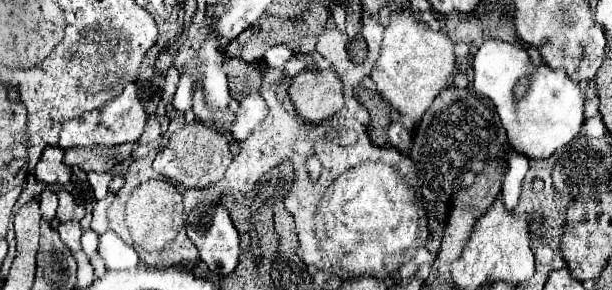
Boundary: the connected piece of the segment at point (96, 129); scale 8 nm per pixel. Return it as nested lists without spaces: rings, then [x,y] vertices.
[[[127,83],[123,93],[117,95],[115,99],[107,101],[101,109],[93,109],[89,113],[83,113],[81,117],[67,121],[61,129],[61,139],[59,147],[69,149],[69,147],[95,147],[95,145],[105,145],[105,147],[115,147],[121,143],[133,143],[139,139],[143,127],[145,127],[147,113],[137,97],[137,85]]]

